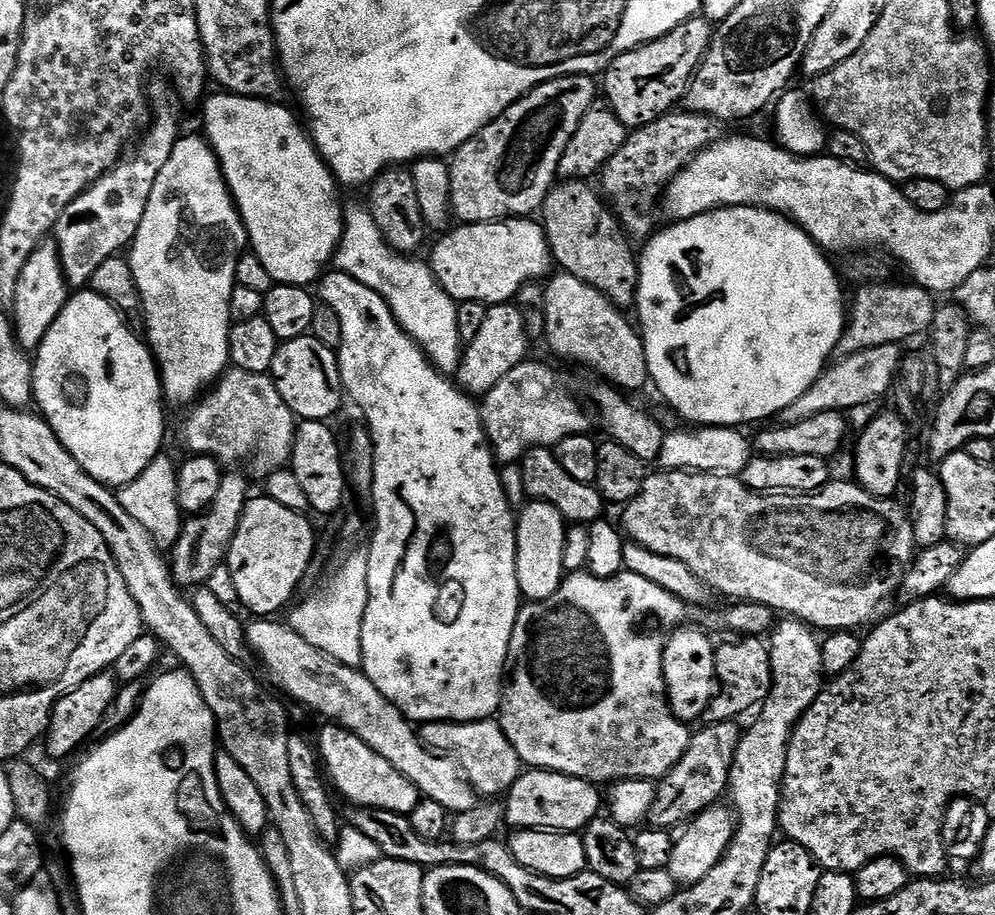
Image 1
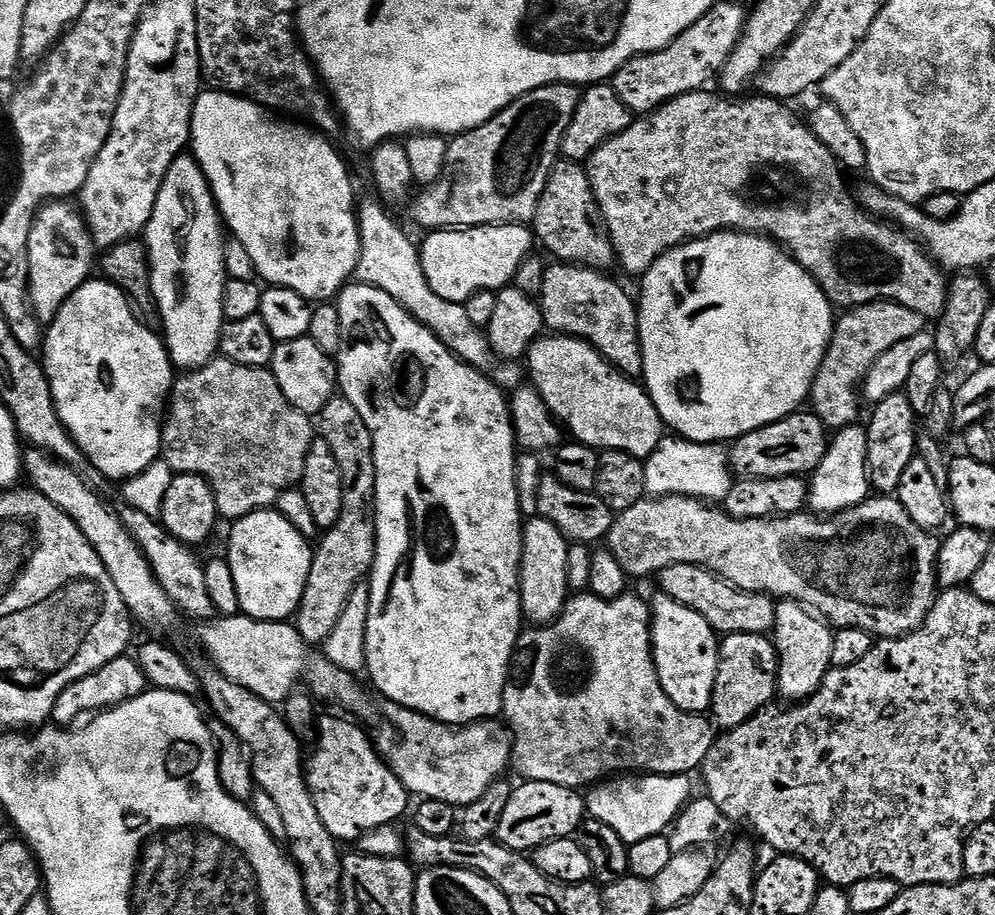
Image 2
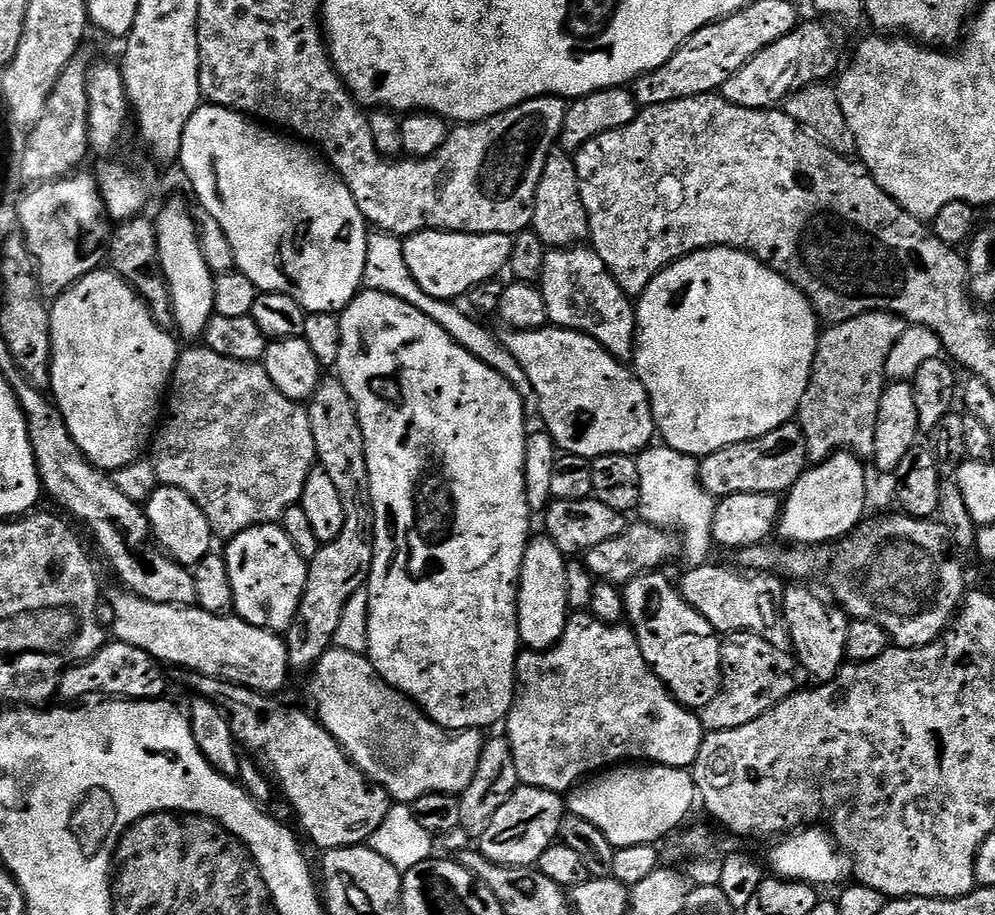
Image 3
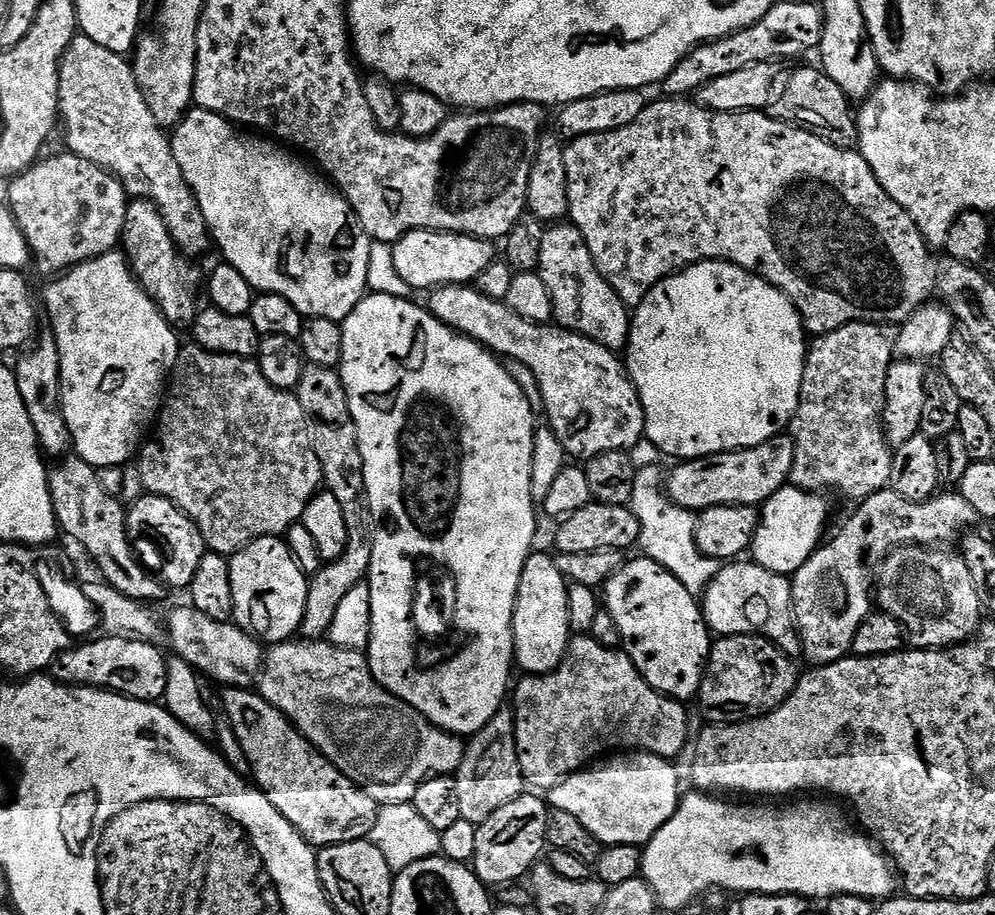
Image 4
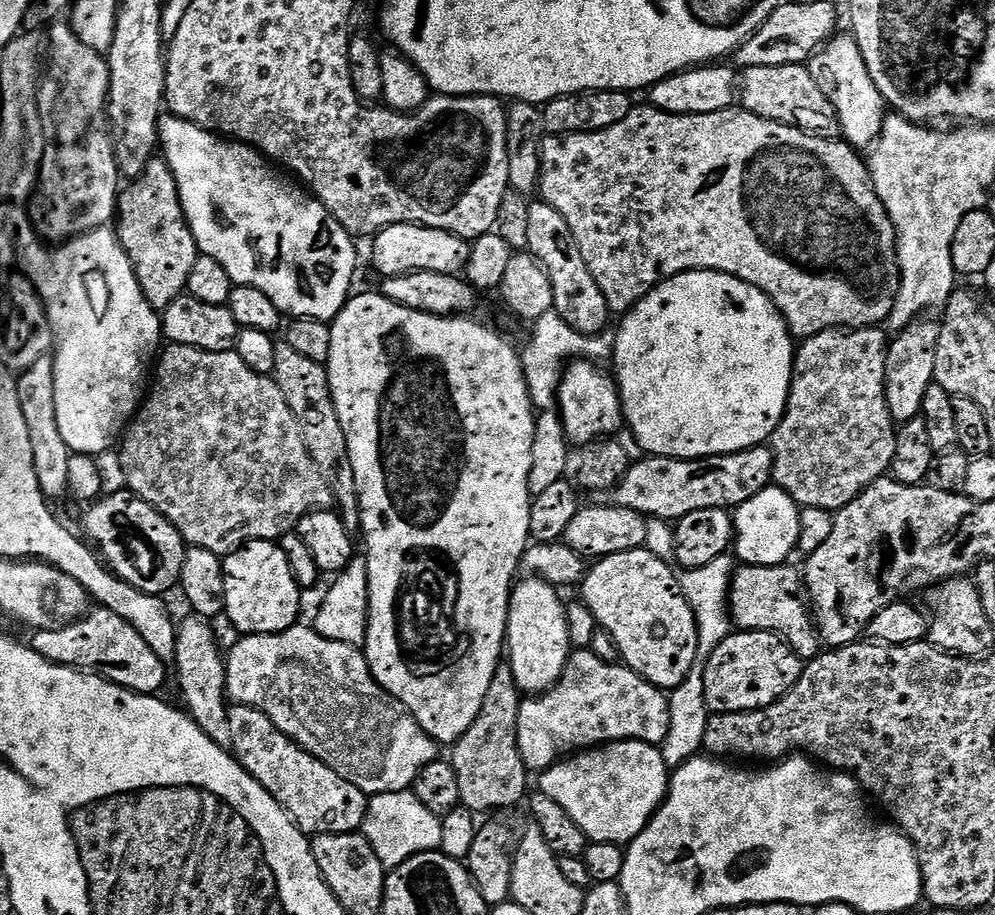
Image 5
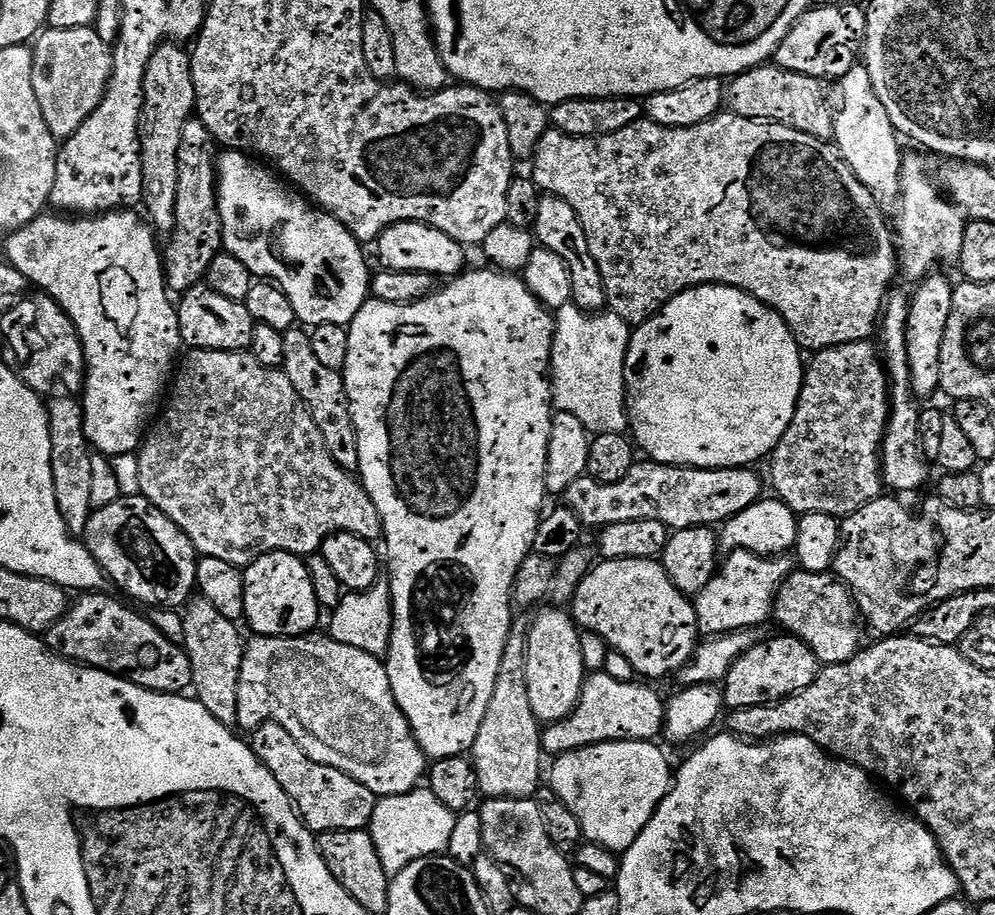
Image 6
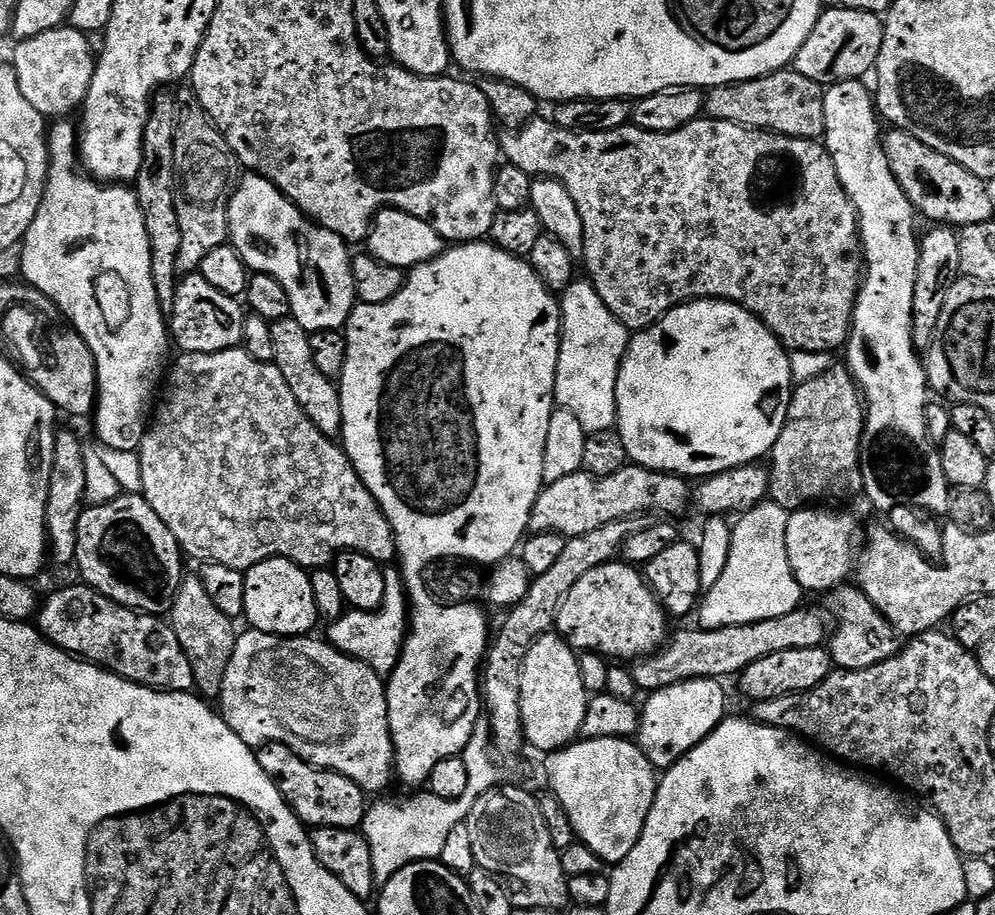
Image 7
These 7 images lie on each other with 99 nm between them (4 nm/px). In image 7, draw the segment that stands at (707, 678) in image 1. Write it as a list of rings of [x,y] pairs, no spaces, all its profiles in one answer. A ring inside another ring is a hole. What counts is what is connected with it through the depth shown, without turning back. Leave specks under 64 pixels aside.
[[[613,562],[578,578],[574,590],[566,594],[566,602],[560,604],[555,631],[581,653],[598,652],[605,658],[617,656],[617,661],[632,662],[652,655],[667,641],[668,623],[670,617],[652,592],[643,571],[627,562]]]

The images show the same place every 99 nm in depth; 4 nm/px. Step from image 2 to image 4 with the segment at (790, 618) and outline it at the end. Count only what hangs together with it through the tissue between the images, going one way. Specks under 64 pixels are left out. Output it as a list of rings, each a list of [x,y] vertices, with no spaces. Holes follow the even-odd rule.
[[[891,490],[875,492],[859,501],[856,513],[840,528],[840,533],[813,552],[798,571],[793,572],[792,581],[792,614],[795,631],[800,634],[800,641],[804,647],[803,659],[809,660],[809,665],[823,666],[843,660],[849,655],[854,642],[854,634],[858,634],[858,626],[868,617],[874,608],[873,570],[879,569],[883,559],[893,548],[905,544],[922,544],[925,546],[948,546],[965,530],[971,529],[972,523],[978,520],[975,510],[966,502],[966,498],[959,494],[943,496],[937,494],[931,500],[907,500],[902,494]]]

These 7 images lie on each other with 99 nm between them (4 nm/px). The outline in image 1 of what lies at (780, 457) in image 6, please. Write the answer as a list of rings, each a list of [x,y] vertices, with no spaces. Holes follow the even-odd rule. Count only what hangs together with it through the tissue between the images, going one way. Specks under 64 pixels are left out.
[[[915,283],[900,284],[897,288],[872,288],[876,286],[864,286],[860,293],[856,296],[856,301],[851,301],[850,315],[847,317],[844,325],[844,333],[838,342],[835,355],[840,358],[854,356],[862,350],[870,350],[878,346],[886,346],[887,344],[903,345],[904,340],[912,340],[915,336],[920,336],[929,331],[936,317],[938,300],[933,293],[928,292],[925,288],[917,286]]]

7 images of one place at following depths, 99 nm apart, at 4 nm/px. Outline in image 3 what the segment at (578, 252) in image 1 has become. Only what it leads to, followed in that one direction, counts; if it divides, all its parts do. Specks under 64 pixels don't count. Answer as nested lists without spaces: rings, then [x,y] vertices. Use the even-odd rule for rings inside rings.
[[[554,150],[548,156],[546,166],[542,170],[542,178],[538,178],[538,190],[532,200],[531,231],[542,238],[549,248],[574,248],[588,240],[588,219],[580,197],[580,183],[575,159],[563,150]]]

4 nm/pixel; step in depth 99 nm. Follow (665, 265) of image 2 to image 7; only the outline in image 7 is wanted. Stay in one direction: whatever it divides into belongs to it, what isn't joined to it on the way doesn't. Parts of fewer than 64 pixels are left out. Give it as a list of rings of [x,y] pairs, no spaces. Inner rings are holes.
[[[693,300],[670,309],[657,324],[639,329],[629,339],[624,361],[618,370],[616,428],[622,442],[626,442],[629,461],[641,468],[648,468],[651,472],[671,472],[674,476],[685,478],[717,476],[718,473],[731,468],[741,468],[743,464],[763,461],[778,442],[778,434],[782,434],[782,426],[788,417],[788,407],[794,391],[791,361],[789,349],[781,344],[780,339],[753,312],[747,312],[745,308],[732,304],[729,300]]]

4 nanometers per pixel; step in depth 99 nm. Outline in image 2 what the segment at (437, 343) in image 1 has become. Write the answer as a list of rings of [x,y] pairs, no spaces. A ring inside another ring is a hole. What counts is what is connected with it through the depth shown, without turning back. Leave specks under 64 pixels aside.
[[[361,199],[356,213],[356,221],[360,223],[360,257],[356,263],[355,279],[390,294],[390,298],[397,300],[415,320],[427,326],[459,360],[465,360],[480,372],[491,373],[494,357],[487,335],[472,325],[464,304],[438,298],[438,294],[430,290],[430,282],[426,282],[426,274],[422,270],[417,241],[412,241],[388,217],[389,209],[383,203],[371,199]]]

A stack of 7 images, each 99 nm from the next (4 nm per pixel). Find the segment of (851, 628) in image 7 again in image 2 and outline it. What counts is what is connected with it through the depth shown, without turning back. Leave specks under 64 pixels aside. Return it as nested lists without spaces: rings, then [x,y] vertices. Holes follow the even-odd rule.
[[[693,564],[666,566],[658,574],[659,580],[659,591],[663,595],[674,598],[674,602],[682,602],[682,606],[694,610],[694,614],[702,614],[702,618],[706,618],[706,622],[710,622],[710,626],[718,634],[768,634],[776,627],[777,601],[773,597],[767,596],[764,592],[747,592],[736,588],[705,568]]]

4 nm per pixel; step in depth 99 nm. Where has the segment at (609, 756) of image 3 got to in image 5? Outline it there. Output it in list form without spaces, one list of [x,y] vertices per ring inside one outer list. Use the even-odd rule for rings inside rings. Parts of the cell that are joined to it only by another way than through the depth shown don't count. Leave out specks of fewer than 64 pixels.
[[[576,650],[568,658],[564,677],[551,691],[533,695],[520,706],[518,746],[529,773],[543,774],[577,750],[595,749],[624,740],[641,740],[655,746],[663,745],[671,730],[672,714],[669,697],[637,672],[617,662],[608,664],[591,650]]]

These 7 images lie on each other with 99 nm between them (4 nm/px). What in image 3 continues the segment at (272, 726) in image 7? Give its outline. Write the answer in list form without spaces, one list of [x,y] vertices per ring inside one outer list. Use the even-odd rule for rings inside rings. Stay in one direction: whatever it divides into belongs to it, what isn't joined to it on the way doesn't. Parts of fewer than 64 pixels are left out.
[[[333,646],[311,669],[308,678],[308,696],[316,707],[314,712],[320,723],[340,743],[340,749],[347,754],[352,764],[358,766],[372,783],[380,785],[393,801],[411,802],[428,792],[459,794],[466,790],[466,786],[470,786],[470,782],[474,782],[474,774],[486,743],[485,733],[478,728],[465,728],[463,732],[449,734],[428,719],[398,689],[391,688],[376,673],[367,655]]]

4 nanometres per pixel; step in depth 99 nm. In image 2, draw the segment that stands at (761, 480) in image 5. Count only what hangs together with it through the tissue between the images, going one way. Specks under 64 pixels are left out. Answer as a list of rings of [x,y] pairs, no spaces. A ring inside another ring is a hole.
[[[797,410],[778,422],[762,426],[736,439],[730,448],[731,471],[737,477],[749,480],[804,476],[816,471],[816,467],[826,454],[829,443],[829,431],[817,418],[815,412]]]

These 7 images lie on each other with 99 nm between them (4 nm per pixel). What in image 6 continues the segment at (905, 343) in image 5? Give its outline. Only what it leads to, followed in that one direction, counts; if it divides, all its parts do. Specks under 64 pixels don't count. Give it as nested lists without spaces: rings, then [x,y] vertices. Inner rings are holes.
[[[929,274],[915,285],[916,293],[908,304],[908,321],[904,327],[908,355],[908,383],[913,397],[928,396],[940,386],[940,343],[946,330],[946,318],[952,309],[953,281]]]

